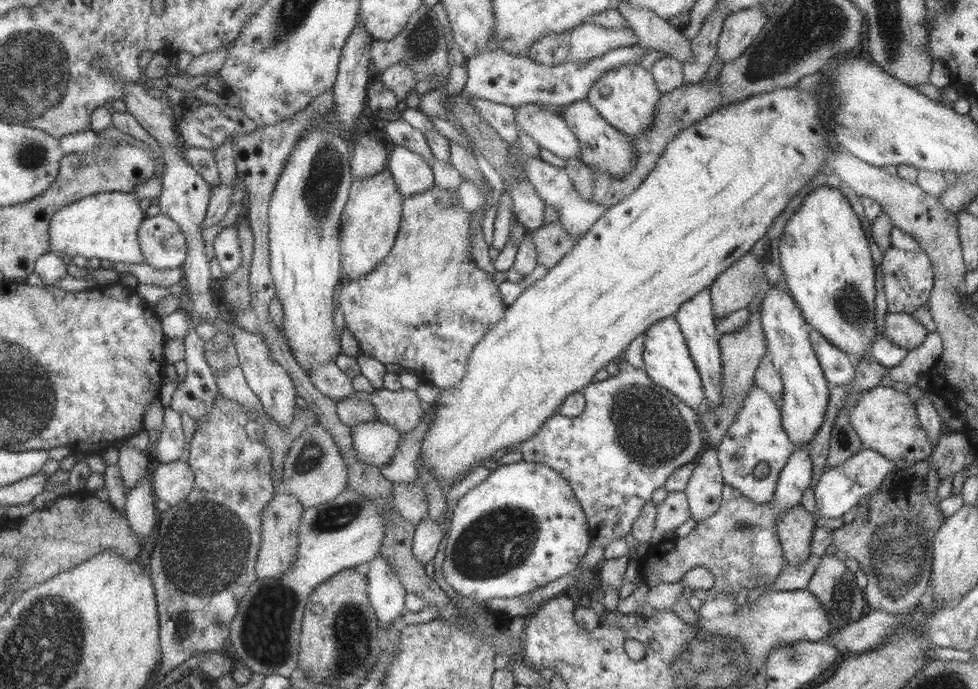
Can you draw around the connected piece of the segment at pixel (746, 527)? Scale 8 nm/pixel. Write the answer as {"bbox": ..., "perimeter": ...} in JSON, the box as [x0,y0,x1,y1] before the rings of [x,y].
{"bbox":[597,484,785,601],"perimeter":[[[724,484],[722,486],[721,502],[719,508],[708,516],[703,522],[698,522],[695,528],[687,533],[687,536],[679,538],[676,536],[671,539],[662,539],[650,546],[650,549],[642,559],[641,564],[632,566],[627,556],[604,559],[598,564],[597,575],[600,581],[598,589],[601,588],[620,588],[623,582],[629,577],[630,569],[635,567],[636,573],[640,574],[642,582],[649,586],[660,582],[679,583],[681,577],[687,570],[694,566],[703,566],[714,576],[714,583],[709,589],[692,589],[685,586],[682,594],[696,596],[700,601],[710,598],[716,592],[726,592],[726,594],[737,594],[743,588],[753,588],[761,584],[773,582],[782,570],[785,563],[782,555],[782,548],[777,536],[776,515],[774,504],[769,501],[765,504],[755,504],[743,498],[734,488]]]}

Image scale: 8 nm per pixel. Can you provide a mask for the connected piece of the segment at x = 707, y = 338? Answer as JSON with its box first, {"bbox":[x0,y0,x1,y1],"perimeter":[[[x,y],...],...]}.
{"bbox":[674,288,722,416],"perimeter":[[[704,288],[701,292],[695,293],[695,296],[692,296],[687,302],[680,304],[674,317],[679,325],[681,335],[685,338],[685,345],[702,384],[704,401],[703,405],[696,410],[698,415],[701,416],[701,413],[705,414],[705,411],[709,411],[709,409],[719,405],[719,387],[721,381],[721,356],[718,341],[722,333],[717,332],[715,329],[715,316],[710,301],[710,290]]]}

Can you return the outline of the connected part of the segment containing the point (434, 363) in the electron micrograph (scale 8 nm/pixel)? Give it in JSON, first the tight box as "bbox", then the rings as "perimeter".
{"bbox":[339,185,506,391],"perimeter":[[[435,185],[429,191],[406,197],[404,200],[402,230],[392,253],[369,275],[343,283],[339,296],[339,304],[345,316],[345,327],[357,341],[360,352],[373,356],[384,364],[398,364],[401,370],[412,372],[421,382],[431,383],[443,391],[453,391],[467,377],[471,355],[478,348],[479,342],[485,338],[487,332],[491,332],[491,329],[495,327],[506,312],[506,304],[503,304],[501,300],[498,284],[493,281],[490,272],[485,272],[477,266],[477,261],[473,256],[473,219],[474,212],[465,209],[465,206],[461,204],[461,198],[459,198],[457,191],[441,189]]]}

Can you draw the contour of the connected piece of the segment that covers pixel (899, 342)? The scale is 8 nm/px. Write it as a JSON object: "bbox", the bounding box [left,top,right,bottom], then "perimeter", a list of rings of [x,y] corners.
{"bbox":[883,312,927,351],"perimeter":[[[888,312],[883,323],[883,336],[887,336],[895,346],[911,351],[923,343],[927,331],[920,323],[915,322],[910,314]]]}

